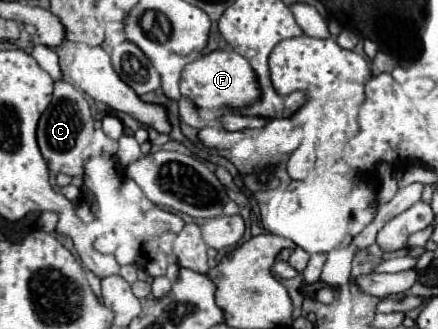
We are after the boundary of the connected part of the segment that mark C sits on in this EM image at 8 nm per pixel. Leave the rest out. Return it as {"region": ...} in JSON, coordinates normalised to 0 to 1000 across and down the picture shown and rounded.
{"region":[[[151,246],[123,252],[123,295],[114,325],[96,343],[87,368],[87,447],[110,495],[110,514],[119,526],[151,526],[151,532],[183,532],[192,526],[192,489],[187,489],[187,453],[205,435],[215,404],[215,362],[205,343],[205,319],[192,301],[187,277],[178,277],[169,258]]]}

